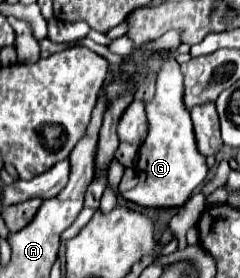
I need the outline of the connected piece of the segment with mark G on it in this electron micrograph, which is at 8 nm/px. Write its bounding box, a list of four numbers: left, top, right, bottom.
[123,58,207,208]

